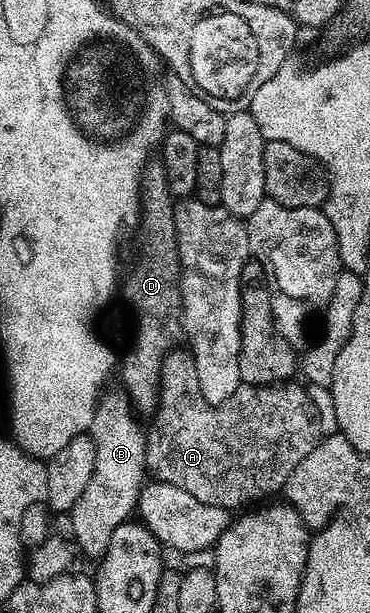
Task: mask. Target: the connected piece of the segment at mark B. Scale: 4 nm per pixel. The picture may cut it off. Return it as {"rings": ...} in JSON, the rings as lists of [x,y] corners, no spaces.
{"rings":[[[104,391],[100,395],[99,405],[93,414],[93,422],[91,423],[89,439],[97,450],[91,485],[85,490],[85,494],[81,494],[81,498],[77,498],[77,502],[71,507],[69,513],[72,532],[70,535],[73,537],[78,551],[82,555],[84,552],[85,555],[95,556],[95,558],[102,558],[105,554],[109,546],[109,538],[113,538],[113,530],[117,530],[117,526],[126,524],[132,519],[139,502],[139,491],[143,489],[144,483],[149,476],[147,467],[147,436],[144,429],[143,432],[139,429],[140,417],[135,409],[132,408],[131,399],[127,397],[125,391],[111,391]]]}

